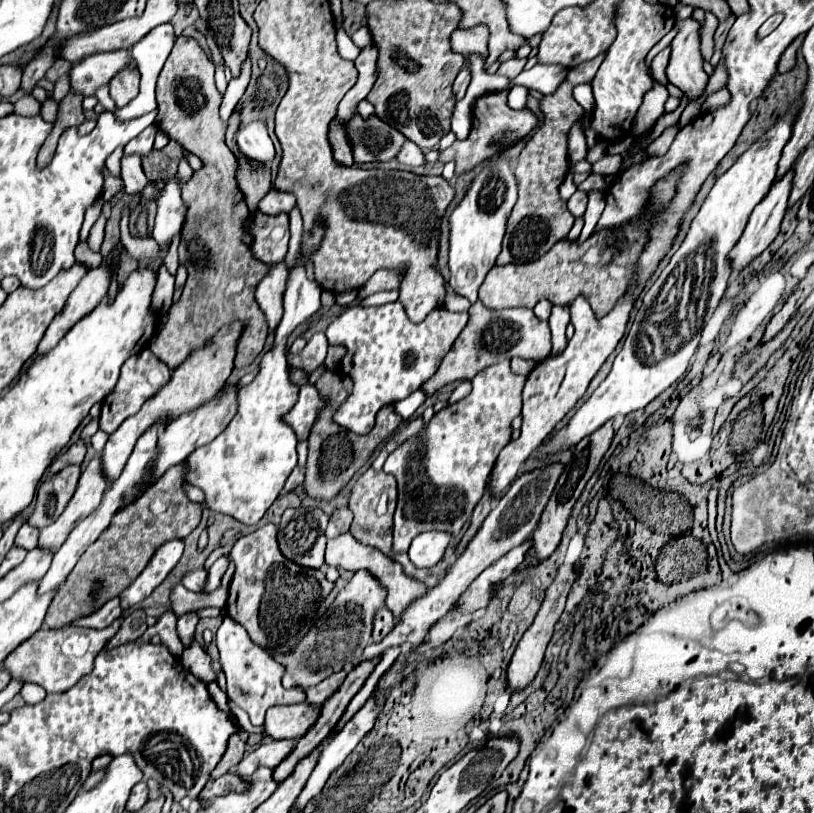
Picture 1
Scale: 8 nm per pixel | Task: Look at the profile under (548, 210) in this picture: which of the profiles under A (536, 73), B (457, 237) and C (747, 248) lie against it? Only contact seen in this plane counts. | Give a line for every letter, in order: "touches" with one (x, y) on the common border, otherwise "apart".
A: touches (559, 84)
B: touches (510, 213)
C: apart

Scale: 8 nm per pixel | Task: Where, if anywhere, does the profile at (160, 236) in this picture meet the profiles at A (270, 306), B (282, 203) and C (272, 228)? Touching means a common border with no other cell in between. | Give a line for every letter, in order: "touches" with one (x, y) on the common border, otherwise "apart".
A: apart
B: apart
C: apart

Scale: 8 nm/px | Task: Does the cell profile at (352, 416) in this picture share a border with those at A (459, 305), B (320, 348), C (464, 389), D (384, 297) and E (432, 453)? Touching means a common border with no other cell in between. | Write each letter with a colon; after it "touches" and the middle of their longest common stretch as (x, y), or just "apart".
A: touches (454, 311)
B: touches (326, 337)
C: apart
D: touches (379, 304)
E: apart

